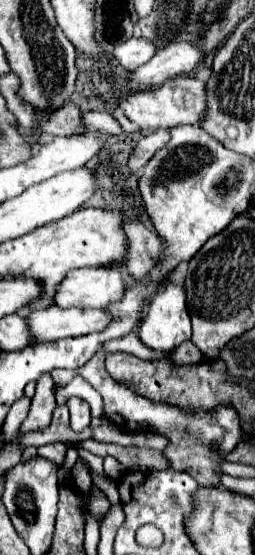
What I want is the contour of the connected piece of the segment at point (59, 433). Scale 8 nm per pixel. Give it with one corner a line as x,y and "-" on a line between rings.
56,405
54,413
52,413
52,423
46,429
24,433
18,441
18,447
24,449
24,447
30,447
30,445
46,445
46,443
56,443
56,441
62,441
62,443
66,443
66,441
83,441
91,438
90,428
85,428
83,438
82,435
83,433
78,435
70,429
68,407
66,405

